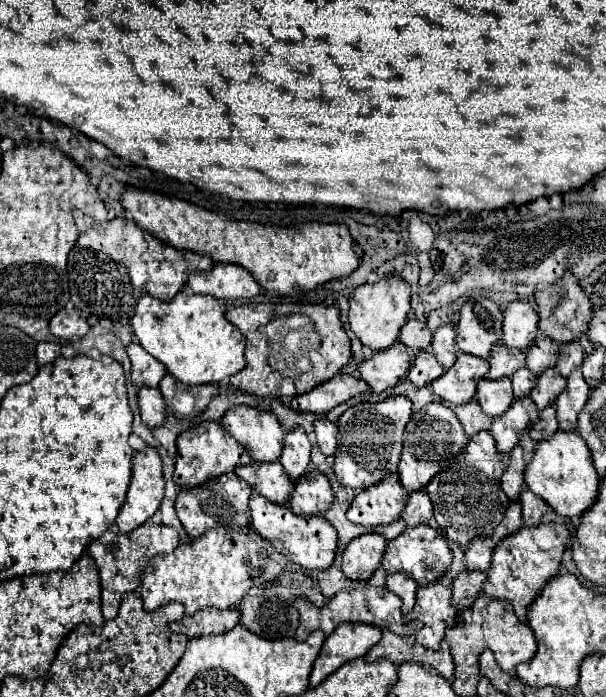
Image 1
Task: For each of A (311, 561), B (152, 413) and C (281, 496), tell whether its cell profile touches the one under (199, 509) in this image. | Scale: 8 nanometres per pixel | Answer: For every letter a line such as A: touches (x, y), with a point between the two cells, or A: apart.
A: touches (249, 509)
B: apart
C: touches (243, 480)

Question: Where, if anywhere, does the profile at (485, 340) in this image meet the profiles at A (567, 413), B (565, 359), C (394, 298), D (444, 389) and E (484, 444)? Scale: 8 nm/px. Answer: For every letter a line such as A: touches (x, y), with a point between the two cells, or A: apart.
A: apart
B: apart
C: apart
D: touches (474, 355)
E: apart

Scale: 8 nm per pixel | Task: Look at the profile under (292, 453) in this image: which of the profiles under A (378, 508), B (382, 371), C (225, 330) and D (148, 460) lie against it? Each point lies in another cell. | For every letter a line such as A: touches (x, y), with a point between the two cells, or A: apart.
A: apart
B: apart
C: apart
D: apart

